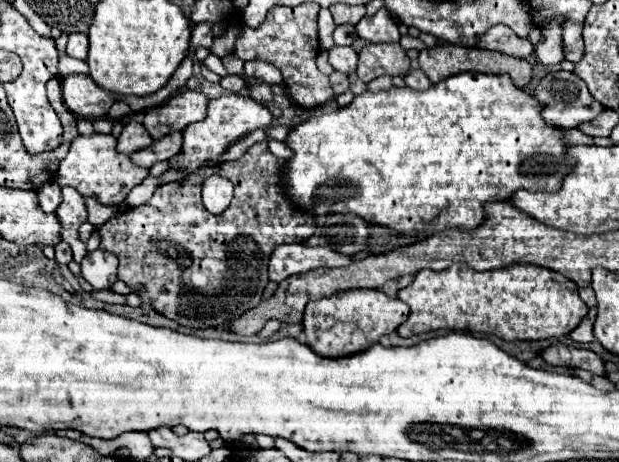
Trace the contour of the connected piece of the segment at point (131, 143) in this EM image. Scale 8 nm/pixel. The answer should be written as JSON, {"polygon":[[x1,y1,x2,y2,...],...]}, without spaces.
{"polygon":[[131,121,131,123,127,123,127,125,123,127,123,133,121,133,119,143,117,143,117,151,119,151,119,153,125,153,125,155,131,155,131,153,135,153,135,151,139,151,139,149,149,147,151,143,153,143,153,139,151,139,151,135,145,131,145,127,143,127,141,123]]}

